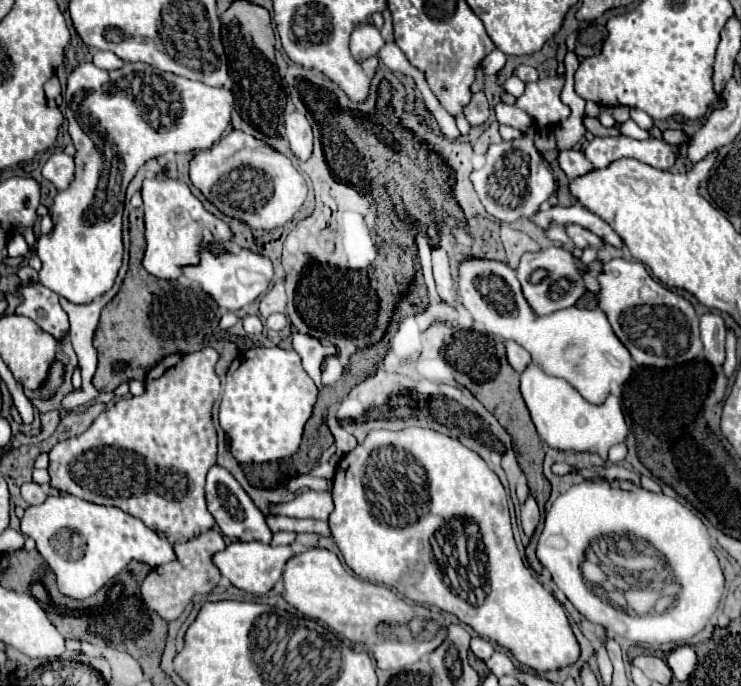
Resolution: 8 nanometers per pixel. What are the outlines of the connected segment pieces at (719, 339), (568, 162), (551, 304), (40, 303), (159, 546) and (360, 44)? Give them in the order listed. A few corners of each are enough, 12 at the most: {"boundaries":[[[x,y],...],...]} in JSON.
{"boundaries":[[[721,315],[701,317],[705,359],[713,367],[725,361],[725,323]],[[561,151],[559,165],[573,181],[595,167],[583,151]],[[563,247],[525,253],[517,269],[537,315],[575,305],[587,293],[583,263]],[[39,283],[23,287],[17,315],[57,339],[69,331],[59,295]],[[73,495],[29,507],[21,531],[69,599],[173,545],[141,519]],[[361,25],[351,35],[351,55],[357,63],[385,45],[379,29]]]}

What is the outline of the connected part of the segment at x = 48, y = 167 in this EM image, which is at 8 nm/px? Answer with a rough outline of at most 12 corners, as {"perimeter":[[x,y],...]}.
{"perimeter":[[53,153],[43,167],[43,177],[59,191],[75,177],[73,157]]}

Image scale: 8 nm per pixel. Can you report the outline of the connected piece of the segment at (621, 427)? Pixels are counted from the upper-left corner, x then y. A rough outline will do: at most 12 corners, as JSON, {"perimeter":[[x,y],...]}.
{"perimeter":[[535,363],[521,393],[553,449],[593,453],[629,433],[621,403],[591,405]]}

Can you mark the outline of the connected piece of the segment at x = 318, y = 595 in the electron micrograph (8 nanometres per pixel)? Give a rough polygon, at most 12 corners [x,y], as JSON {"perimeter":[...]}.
{"perimeter":[[327,549],[287,561],[285,601],[379,669],[447,637],[439,611],[355,577]]}

